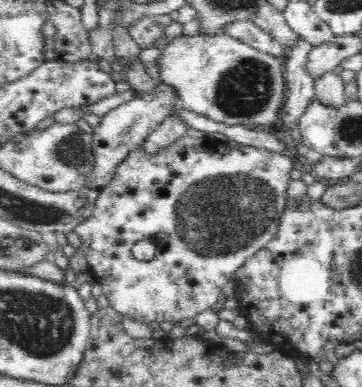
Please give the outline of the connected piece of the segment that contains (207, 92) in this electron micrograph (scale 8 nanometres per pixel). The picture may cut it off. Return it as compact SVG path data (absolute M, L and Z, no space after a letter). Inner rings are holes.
M226 34L181 35L167 39L159 57L155 59L155 67L162 85L174 91L177 103L184 109L203 115L211 121L223 125L241 124L245 127L273 128L280 115L284 101L283 61L273 54L264 53Z

